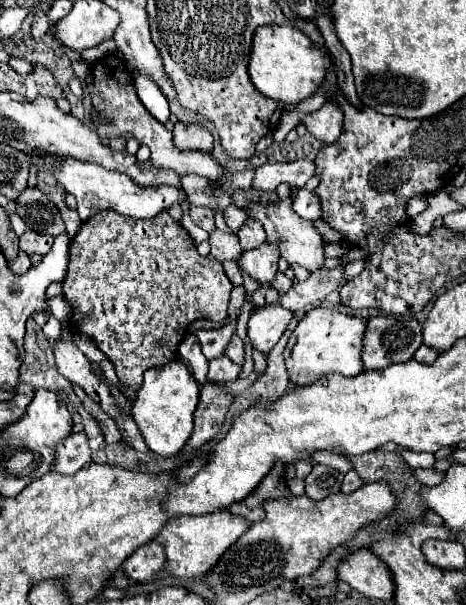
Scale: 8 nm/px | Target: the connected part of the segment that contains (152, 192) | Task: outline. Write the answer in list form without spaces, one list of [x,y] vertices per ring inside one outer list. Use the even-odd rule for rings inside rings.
[[[31,154],[31,160],[39,168],[49,168],[66,193],[77,198],[77,210],[79,210],[79,216],[83,222],[99,210],[115,210],[115,212],[119,212],[123,216],[131,216],[131,218],[153,218],[155,214],[169,210],[171,206],[187,202],[187,192],[183,188],[175,188],[169,184],[141,186],[141,184],[133,182],[127,174],[107,172],[99,164],[83,164],[83,162],[71,158],[67,158],[67,160],[55,158],[53,160],[43,154]]]

